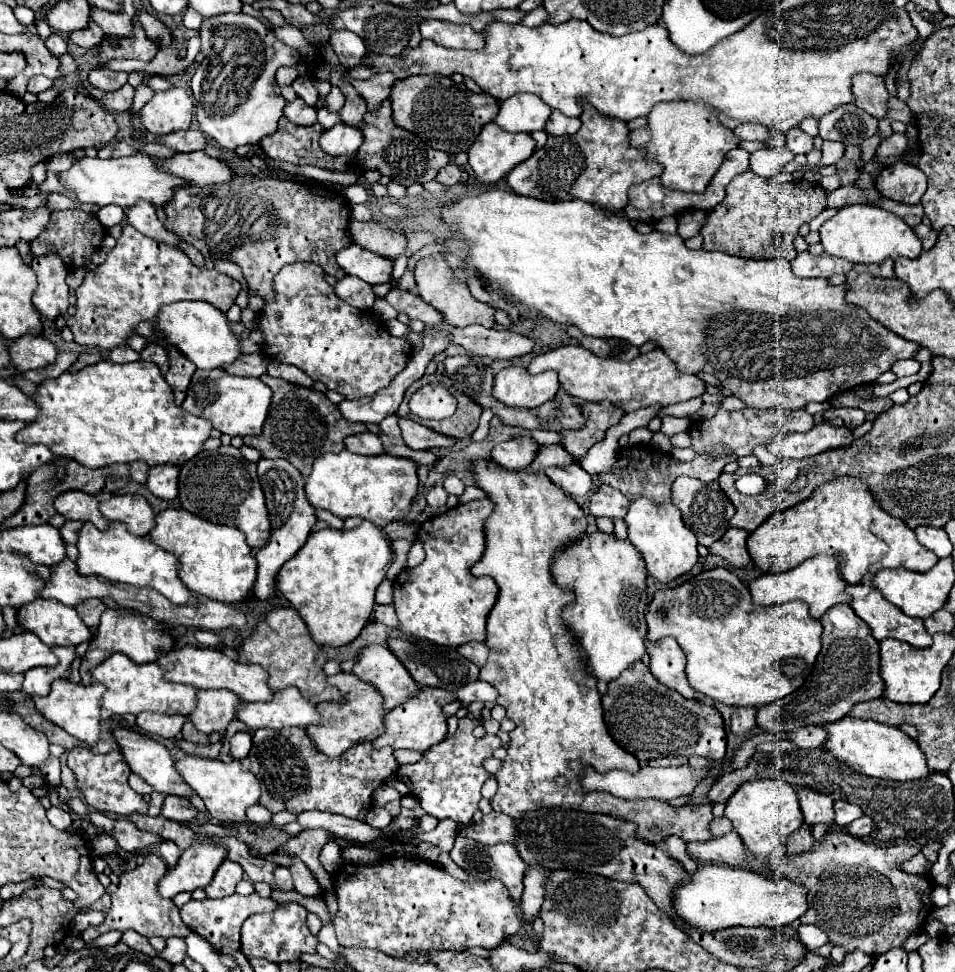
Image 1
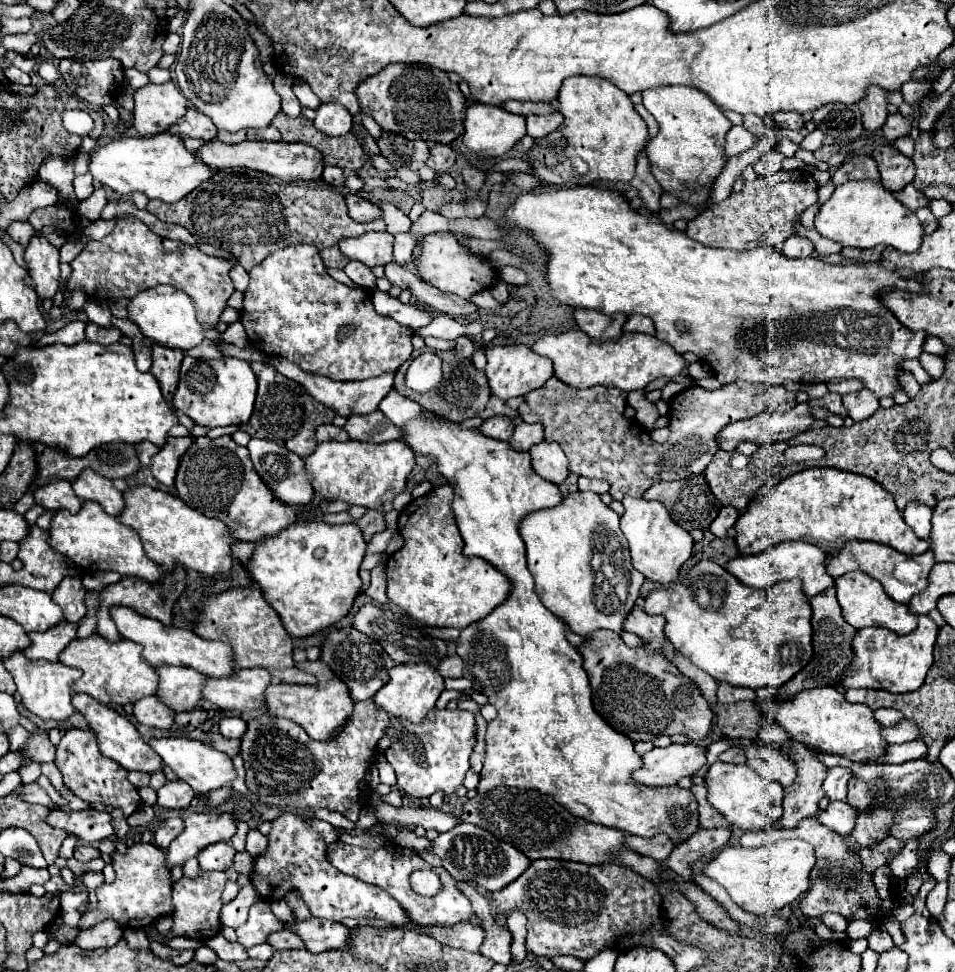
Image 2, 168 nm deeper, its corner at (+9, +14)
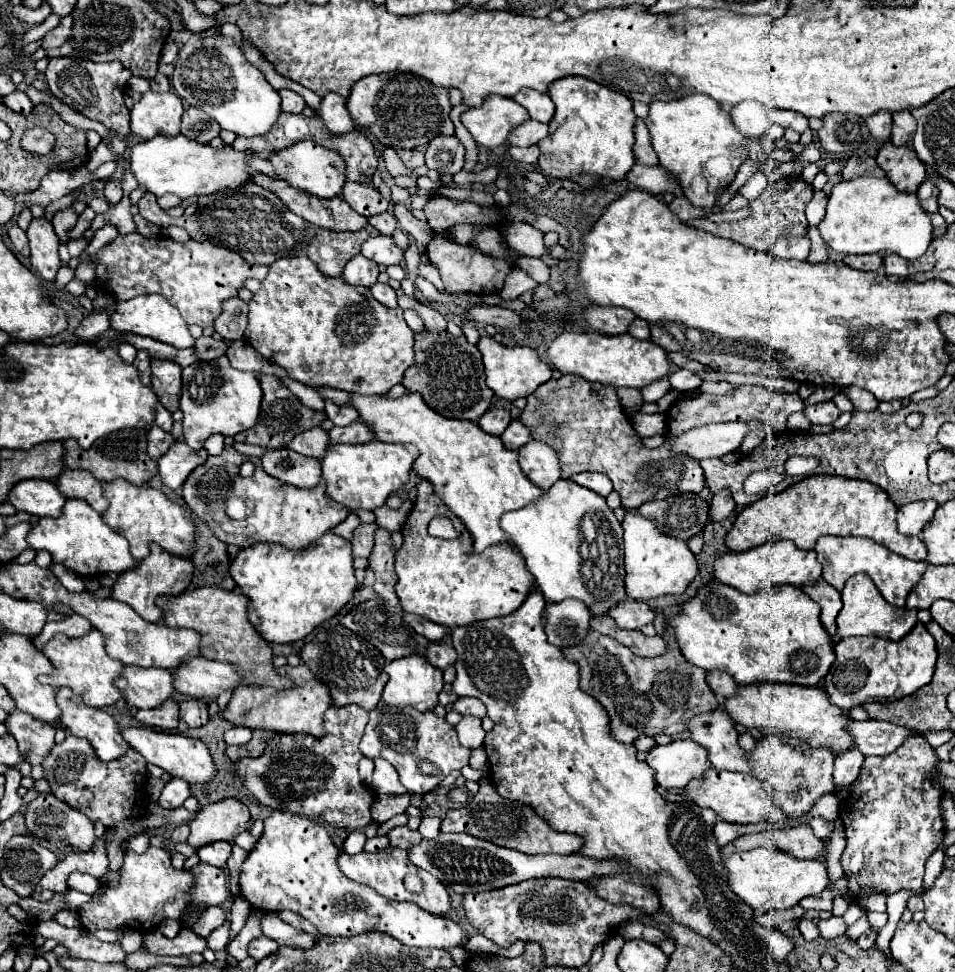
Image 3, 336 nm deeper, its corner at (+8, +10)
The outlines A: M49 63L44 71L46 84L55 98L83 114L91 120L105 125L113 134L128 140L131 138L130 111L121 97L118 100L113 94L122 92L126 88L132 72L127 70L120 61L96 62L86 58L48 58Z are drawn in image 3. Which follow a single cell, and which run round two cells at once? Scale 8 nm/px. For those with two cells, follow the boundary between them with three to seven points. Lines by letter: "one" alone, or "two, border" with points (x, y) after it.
A: one

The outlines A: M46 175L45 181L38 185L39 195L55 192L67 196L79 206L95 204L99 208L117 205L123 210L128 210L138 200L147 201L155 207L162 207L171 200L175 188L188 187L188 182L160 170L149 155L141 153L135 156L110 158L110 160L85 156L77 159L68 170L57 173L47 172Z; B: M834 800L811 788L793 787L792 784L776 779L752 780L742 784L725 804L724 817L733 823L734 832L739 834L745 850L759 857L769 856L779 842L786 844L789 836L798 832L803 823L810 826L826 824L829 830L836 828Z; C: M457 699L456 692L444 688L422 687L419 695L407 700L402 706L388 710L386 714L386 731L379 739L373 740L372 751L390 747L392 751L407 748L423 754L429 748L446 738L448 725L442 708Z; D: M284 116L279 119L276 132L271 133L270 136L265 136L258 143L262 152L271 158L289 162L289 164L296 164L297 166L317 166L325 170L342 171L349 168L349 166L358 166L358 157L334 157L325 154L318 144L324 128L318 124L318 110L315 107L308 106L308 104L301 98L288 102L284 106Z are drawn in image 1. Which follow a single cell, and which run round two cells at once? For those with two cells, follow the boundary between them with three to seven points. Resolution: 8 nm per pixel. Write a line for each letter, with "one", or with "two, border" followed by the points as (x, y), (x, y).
A: two, border (56, 173), (57, 180), (74, 195), (75, 200)
B: two, border (796, 787), (796, 795), (804, 822)
C: one
D: two, border (284, 114), (290, 121), (299, 125), (317, 123)

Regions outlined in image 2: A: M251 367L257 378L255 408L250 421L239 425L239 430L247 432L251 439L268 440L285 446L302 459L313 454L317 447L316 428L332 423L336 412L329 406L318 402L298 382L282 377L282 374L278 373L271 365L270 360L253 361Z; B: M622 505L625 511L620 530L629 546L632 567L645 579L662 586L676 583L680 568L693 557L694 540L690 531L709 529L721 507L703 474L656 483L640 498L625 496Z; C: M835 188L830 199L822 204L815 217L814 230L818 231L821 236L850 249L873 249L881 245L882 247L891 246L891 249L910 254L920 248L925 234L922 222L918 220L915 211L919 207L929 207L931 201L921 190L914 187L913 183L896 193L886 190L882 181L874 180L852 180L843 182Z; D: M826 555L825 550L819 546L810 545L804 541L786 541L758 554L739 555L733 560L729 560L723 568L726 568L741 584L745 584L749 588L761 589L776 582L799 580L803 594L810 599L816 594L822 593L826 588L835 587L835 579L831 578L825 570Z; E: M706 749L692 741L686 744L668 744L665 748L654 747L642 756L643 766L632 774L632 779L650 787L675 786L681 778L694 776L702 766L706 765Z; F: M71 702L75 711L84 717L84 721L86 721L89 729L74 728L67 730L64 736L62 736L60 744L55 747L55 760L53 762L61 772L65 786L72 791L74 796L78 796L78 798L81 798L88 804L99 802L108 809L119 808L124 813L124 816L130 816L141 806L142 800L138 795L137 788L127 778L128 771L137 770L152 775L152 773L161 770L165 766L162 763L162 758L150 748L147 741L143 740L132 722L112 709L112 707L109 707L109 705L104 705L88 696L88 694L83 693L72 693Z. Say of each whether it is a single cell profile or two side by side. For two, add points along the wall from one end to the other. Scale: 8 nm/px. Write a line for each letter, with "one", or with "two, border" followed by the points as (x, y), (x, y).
A: one
B: two, border (641, 497), (659, 501), (669, 517), (688, 533)
C: two, border (894, 193), (895, 197), (914, 211)
D: one
E: one
F: two, border (89, 729), (95, 736), (98, 751), (103, 756), (117, 761), (129, 770)

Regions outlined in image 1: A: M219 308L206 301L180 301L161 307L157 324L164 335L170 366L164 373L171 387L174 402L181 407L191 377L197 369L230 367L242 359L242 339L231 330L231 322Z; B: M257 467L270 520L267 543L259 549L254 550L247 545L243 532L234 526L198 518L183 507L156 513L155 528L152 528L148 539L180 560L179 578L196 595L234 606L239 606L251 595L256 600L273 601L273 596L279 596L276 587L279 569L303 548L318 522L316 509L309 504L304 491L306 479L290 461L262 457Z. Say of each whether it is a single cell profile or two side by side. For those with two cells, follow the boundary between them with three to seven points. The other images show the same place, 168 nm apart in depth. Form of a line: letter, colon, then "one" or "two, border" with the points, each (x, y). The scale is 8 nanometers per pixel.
A: two, border (168, 345), (174, 345), (197, 368)
B: two, border (255, 550), (253, 555), (257, 564), (254, 584), (251, 589), (252, 594)

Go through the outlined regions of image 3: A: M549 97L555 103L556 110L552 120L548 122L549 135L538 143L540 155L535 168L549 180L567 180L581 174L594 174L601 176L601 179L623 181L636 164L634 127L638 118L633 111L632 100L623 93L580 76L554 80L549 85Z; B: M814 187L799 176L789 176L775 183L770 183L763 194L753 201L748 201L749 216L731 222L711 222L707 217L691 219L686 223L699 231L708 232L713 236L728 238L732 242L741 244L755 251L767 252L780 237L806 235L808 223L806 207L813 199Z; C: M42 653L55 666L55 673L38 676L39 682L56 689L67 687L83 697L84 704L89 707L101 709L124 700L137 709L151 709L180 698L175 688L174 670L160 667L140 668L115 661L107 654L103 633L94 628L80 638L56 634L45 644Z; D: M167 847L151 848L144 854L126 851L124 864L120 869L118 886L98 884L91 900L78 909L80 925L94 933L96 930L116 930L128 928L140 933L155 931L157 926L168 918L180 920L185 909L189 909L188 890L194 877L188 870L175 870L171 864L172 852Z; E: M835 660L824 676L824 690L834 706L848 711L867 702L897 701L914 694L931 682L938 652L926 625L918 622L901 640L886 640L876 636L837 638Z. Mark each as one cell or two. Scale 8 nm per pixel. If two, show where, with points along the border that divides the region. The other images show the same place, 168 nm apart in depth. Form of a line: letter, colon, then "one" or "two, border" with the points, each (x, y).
A: one
B: one
C: two, border (126, 665), (121, 675), (115, 681), (123, 693), (123, 699)
D: one
E: one

